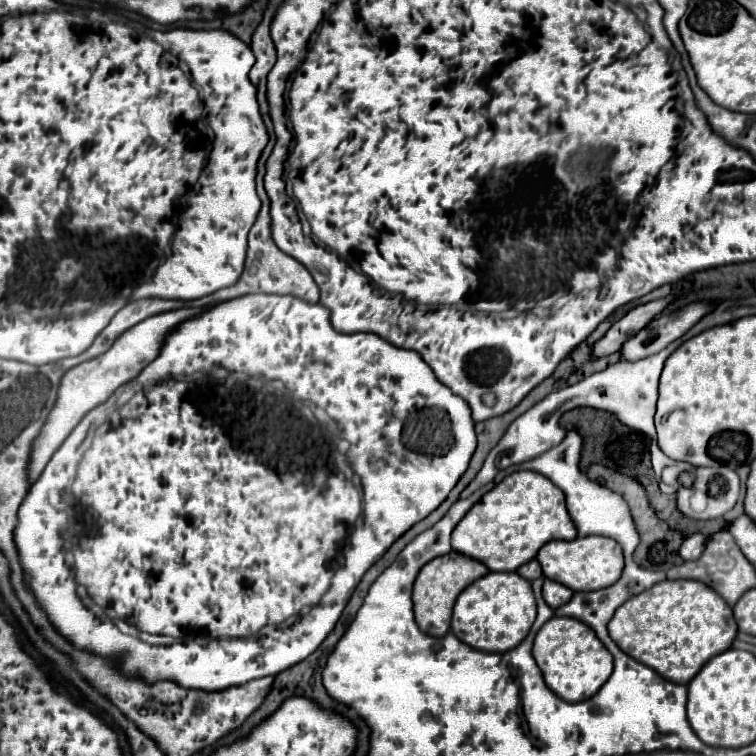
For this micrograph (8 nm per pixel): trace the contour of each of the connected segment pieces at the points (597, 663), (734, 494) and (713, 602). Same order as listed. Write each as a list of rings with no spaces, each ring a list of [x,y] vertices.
[[[552,617],[544,623],[534,639],[532,655],[546,685],[560,699],[570,703],[590,699],[612,675],[612,655],[608,649],[600,643],[596,633],[588,629],[588,625],[572,617]]]
[[[724,465],[712,467],[698,467],[692,491],[700,489],[708,495],[708,507],[702,513],[694,513],[688,509],[688,489],[680,489],[678,493],[678,509],[692,519],[716,519],[722,517],[736,505],[740,493],[740,479],[732,469],[724,469]]]
[[[662,581],[624,603],[608,623],[612,641],[666,681],[688,685],[706,661],[730,649],[738,627],[726,601],[700,581]]]

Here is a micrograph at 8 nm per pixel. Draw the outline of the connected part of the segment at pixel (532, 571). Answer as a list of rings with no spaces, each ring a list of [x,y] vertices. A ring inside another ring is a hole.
[[[532,559],[532,561],[526,563],[526,565],[522,565],[522,567],[518,569],[518,573],[520,573],[520,577],[524,577],[524,579],[528,579],[528,581],[534,581],[534,579],[542,577],[542,569],[540,569],[540,563],[538,563],[536,559]]]

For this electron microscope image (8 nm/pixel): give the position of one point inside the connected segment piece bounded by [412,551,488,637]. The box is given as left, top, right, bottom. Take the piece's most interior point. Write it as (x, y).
(439, 583)

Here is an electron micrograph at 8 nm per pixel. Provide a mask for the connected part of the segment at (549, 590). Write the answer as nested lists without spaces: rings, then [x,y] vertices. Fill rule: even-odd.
[[[550,579],[544,581],[542,595],[544,595],[544,601],[548,603],[548,607],[552,607],[552,609],[568,603],[570,597],[572,597],[572,593],[574,593],[574,591],[566,589],[564,585],[560,585],[560,583],[556,583],[556,581],[550,581]]]

